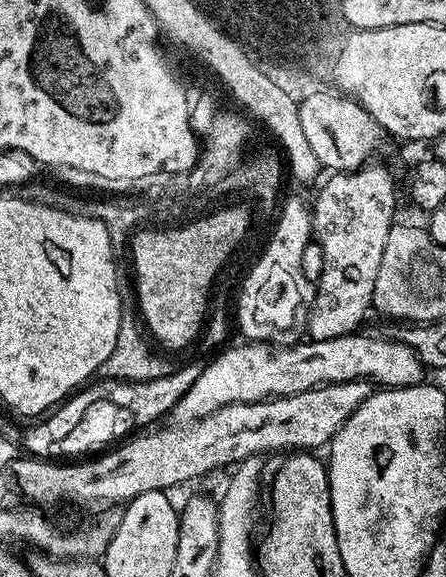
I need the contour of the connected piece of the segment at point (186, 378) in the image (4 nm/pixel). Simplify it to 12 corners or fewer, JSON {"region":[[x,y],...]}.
{"region":[[195,360],[159,378],[110,381],[66,399],[23,444],[34,457],[54,451],[97,400],[149,424],[178,405],[204,371]]}

